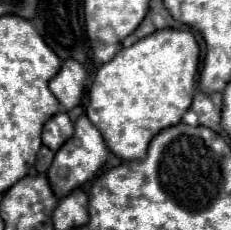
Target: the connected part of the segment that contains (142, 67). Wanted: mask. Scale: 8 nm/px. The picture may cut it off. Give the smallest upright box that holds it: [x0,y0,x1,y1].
[85,31,199,161]

